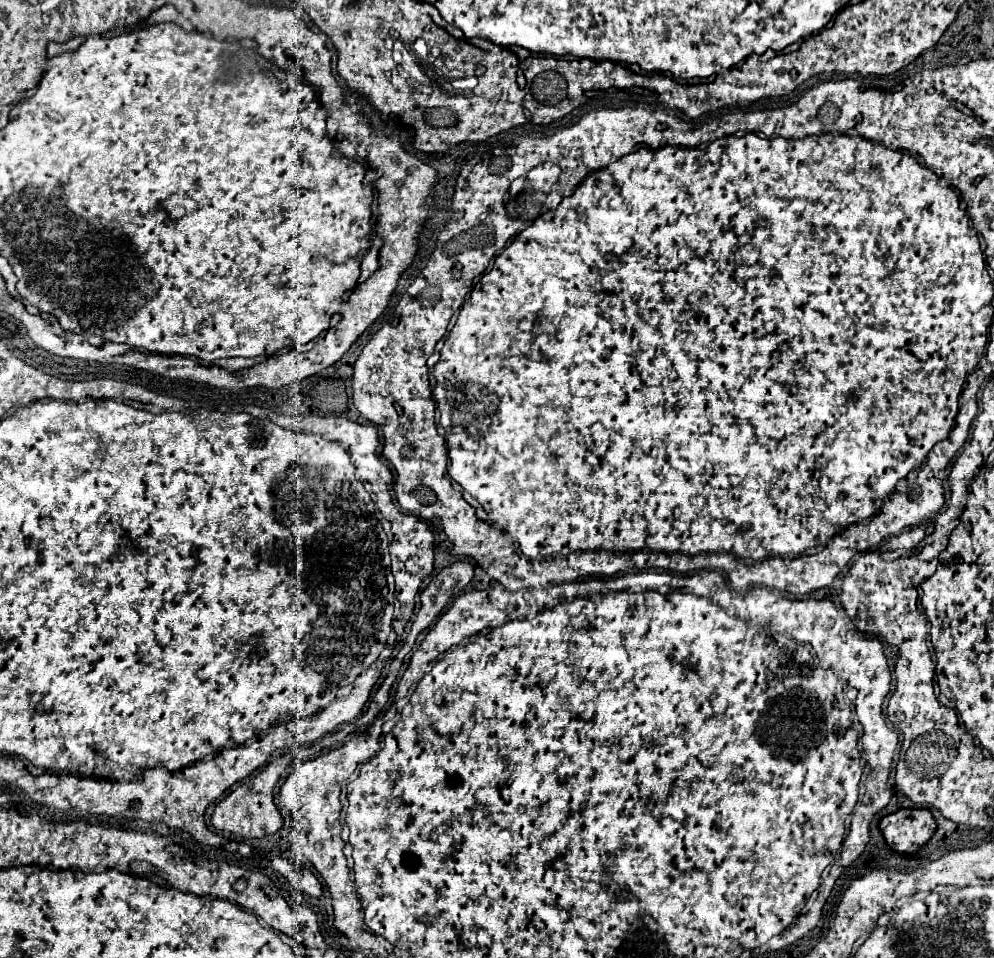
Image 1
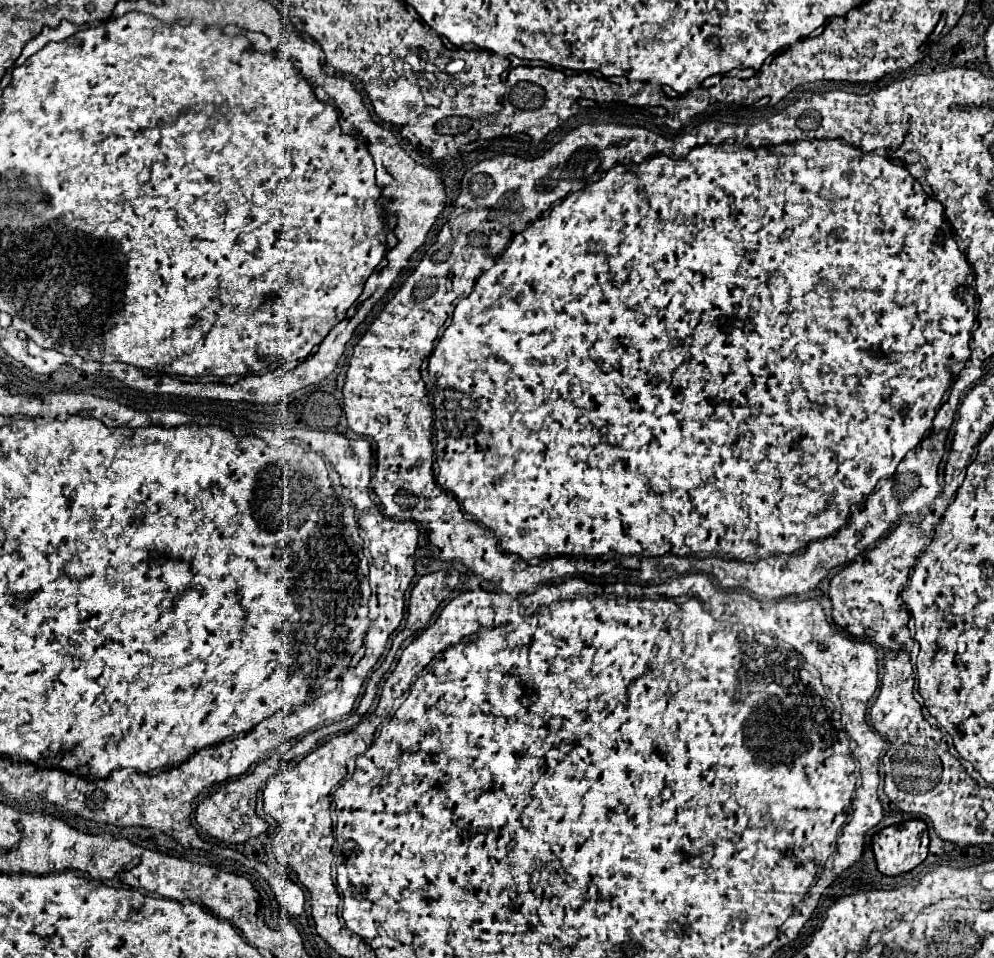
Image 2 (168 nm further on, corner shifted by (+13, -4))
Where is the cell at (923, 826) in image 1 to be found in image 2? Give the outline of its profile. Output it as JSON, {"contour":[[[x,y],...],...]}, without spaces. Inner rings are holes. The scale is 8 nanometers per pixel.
{"contour":[[[912,818],[902,824],[886,826],[872,836],[878,870],[896,876],[916,868],[928,854],[928,830],[924,820]]]}

